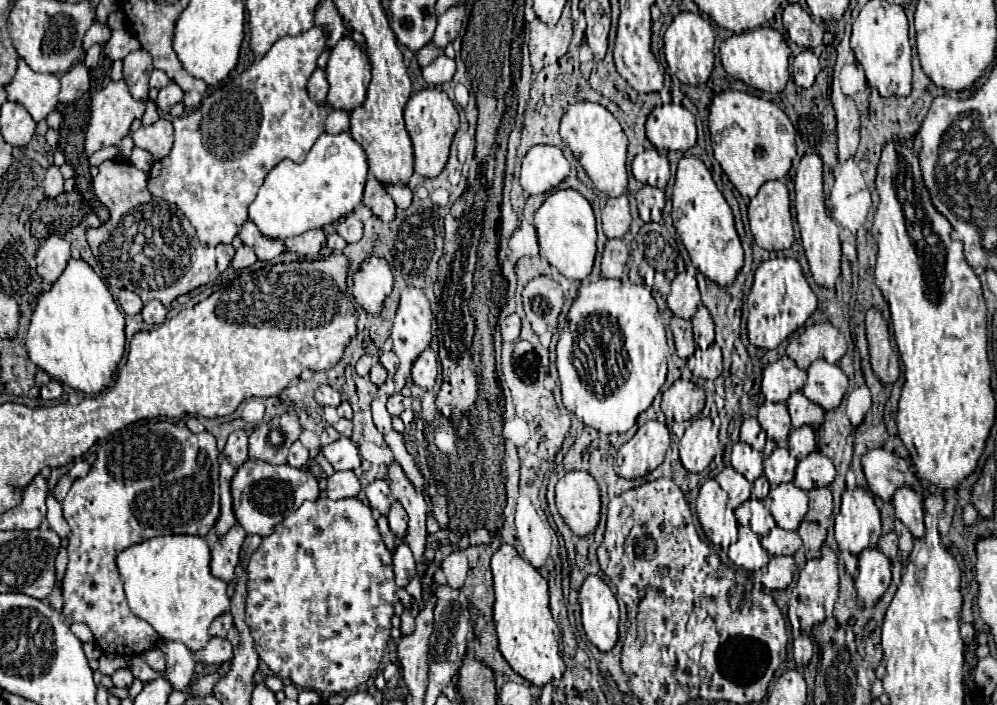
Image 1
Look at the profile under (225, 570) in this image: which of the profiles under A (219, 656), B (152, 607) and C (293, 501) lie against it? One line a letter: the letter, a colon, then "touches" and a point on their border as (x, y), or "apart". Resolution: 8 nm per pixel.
A: apart
B: touches (210, 570)
C: touches (242, 527)

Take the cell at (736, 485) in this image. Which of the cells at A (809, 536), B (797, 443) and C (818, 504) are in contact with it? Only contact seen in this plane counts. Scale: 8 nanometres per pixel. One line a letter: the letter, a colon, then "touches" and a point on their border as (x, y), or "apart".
A: apart
B: apart
C: apart

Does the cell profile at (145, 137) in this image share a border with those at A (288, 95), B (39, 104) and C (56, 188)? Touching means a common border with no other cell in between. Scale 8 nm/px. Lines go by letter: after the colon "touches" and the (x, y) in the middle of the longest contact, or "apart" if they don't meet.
A: touches (172, 143)
B: apart
C: apart

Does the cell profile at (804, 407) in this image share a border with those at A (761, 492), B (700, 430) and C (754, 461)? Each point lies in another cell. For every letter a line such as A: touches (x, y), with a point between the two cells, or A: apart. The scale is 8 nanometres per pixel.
A: apart
B: apart
C: apart

